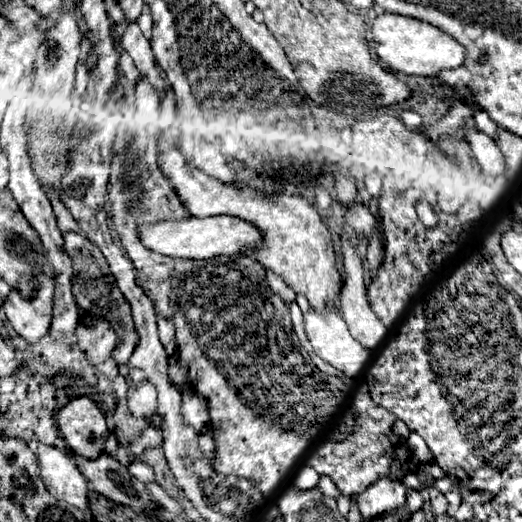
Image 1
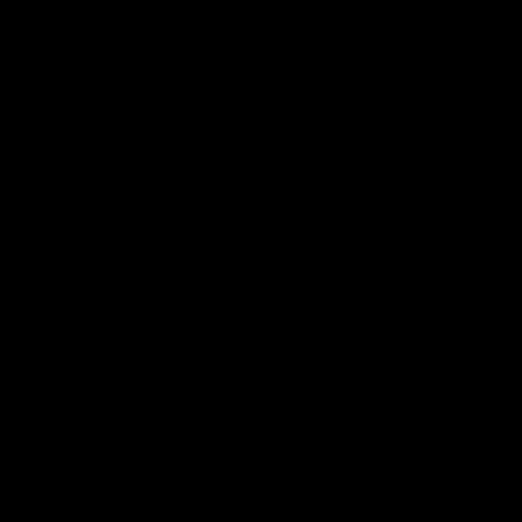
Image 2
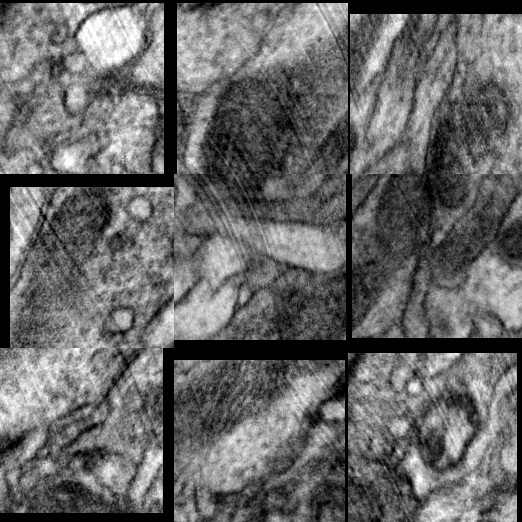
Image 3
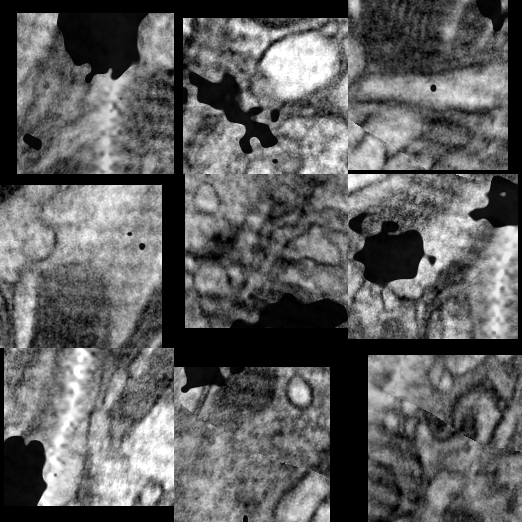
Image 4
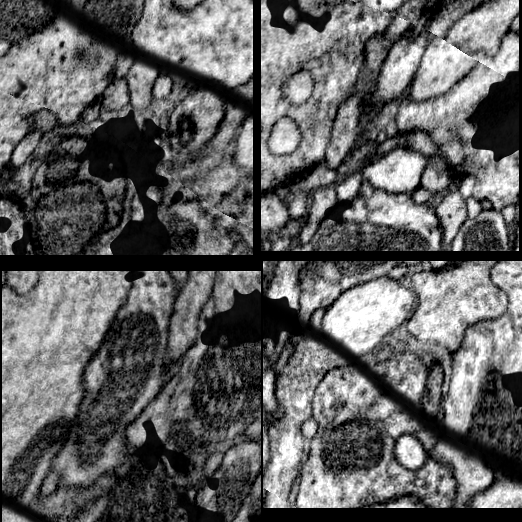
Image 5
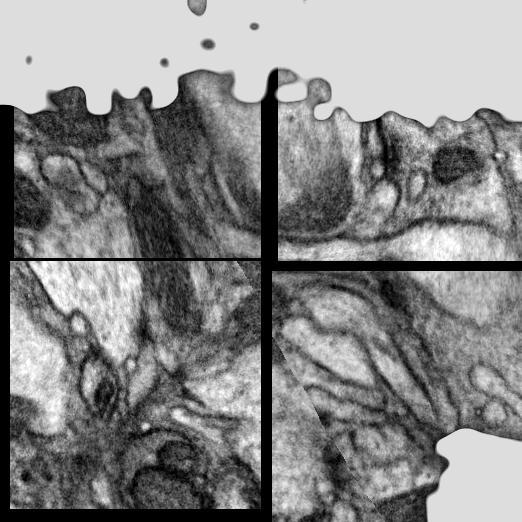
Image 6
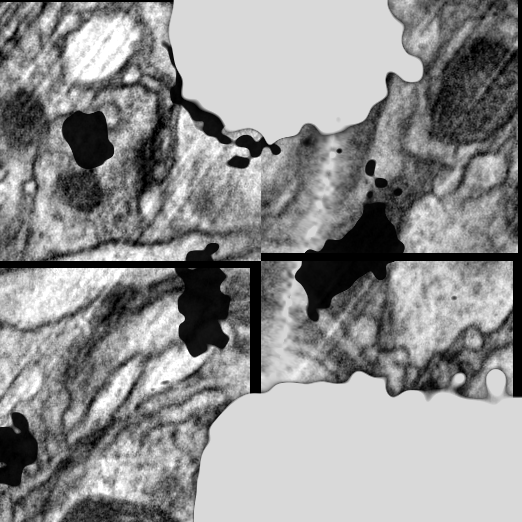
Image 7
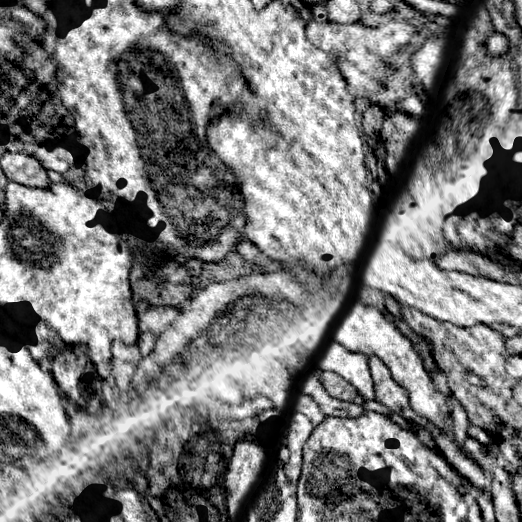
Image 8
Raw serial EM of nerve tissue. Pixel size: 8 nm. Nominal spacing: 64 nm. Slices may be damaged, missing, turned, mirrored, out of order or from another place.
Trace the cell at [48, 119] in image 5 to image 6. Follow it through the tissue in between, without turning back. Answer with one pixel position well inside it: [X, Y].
[217, 421]

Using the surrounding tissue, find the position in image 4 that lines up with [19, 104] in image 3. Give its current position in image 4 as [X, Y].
[210, 124]

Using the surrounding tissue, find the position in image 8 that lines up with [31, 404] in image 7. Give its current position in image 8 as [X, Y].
[466, 395]

